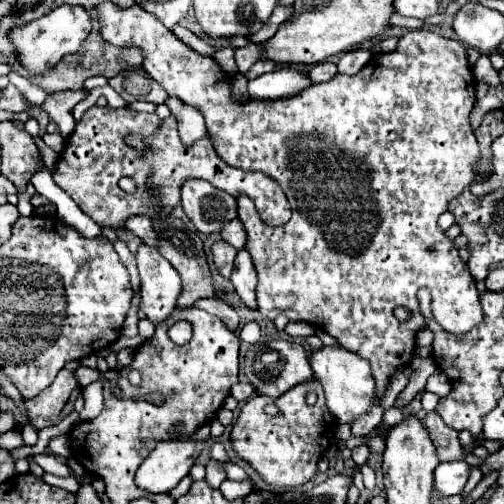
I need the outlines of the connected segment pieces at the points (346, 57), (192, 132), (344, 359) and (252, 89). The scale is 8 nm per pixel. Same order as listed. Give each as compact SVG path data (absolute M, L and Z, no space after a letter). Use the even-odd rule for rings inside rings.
M358 48L352 52L346 52L338 60L338 72L342 74L356 74L360 72L370 60L370 52L366 48Z
M168 98L166 106L170 108L172 116L178 120L180 140L184 140L186 146L192 146L194 142L198 142L200 138L204 138L208 134L204 118L202 118L202 114L196 108L186 106L184 102L180 102L176 98Z
M324 346L322 350L312 352L310 366L314 370L316 380L322 384L326 394L326 406L336 416L338 422L352 424L360 416L368 414L370 408L378 402L376 398L376 382L370 374L370 364L356 356L354 352L342 348L342 346Z
M280 66L278 70L272 70L268 74L262 74L254 80L248 82L248 94L250 98L288 98L312 84L310 76L302 70L290 68L290 66Z

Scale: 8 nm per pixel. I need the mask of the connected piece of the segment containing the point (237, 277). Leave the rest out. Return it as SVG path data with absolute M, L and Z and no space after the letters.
M242 248L238 250L236 262L234 262L234 272L232 272L232 284L238 292L238 296L242 298L242 302L250 308L256 308L256 296L254 296L254 288L256 288L256 270L252 264L250 254Z

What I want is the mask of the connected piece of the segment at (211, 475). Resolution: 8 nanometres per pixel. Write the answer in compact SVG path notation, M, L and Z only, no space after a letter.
M210 460L210 464L206 464L206 484L218 488L224 480L226 480L226 472L214 460Z

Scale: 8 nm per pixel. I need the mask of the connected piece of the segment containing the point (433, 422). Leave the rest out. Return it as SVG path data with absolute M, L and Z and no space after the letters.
M434 410L428 412L428 416L424 418L424 426L430 432L430 438L436 446L436 456L440 458L440 462L446 460L464 460L466 452L462 448L462 444L458 442L458 430L452 430L444 420L440 420L440 414L436 414Z

